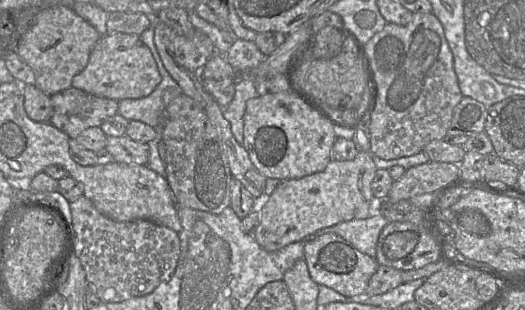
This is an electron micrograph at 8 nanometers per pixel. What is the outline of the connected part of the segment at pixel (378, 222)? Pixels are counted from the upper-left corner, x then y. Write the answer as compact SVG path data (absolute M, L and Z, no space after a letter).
M373 212L365 219L343 221L320 229L314 234L307 236L305 242L326 233L334 233L344 238L360 252L375 258L378 237L388 223L389 221L381 213Z

